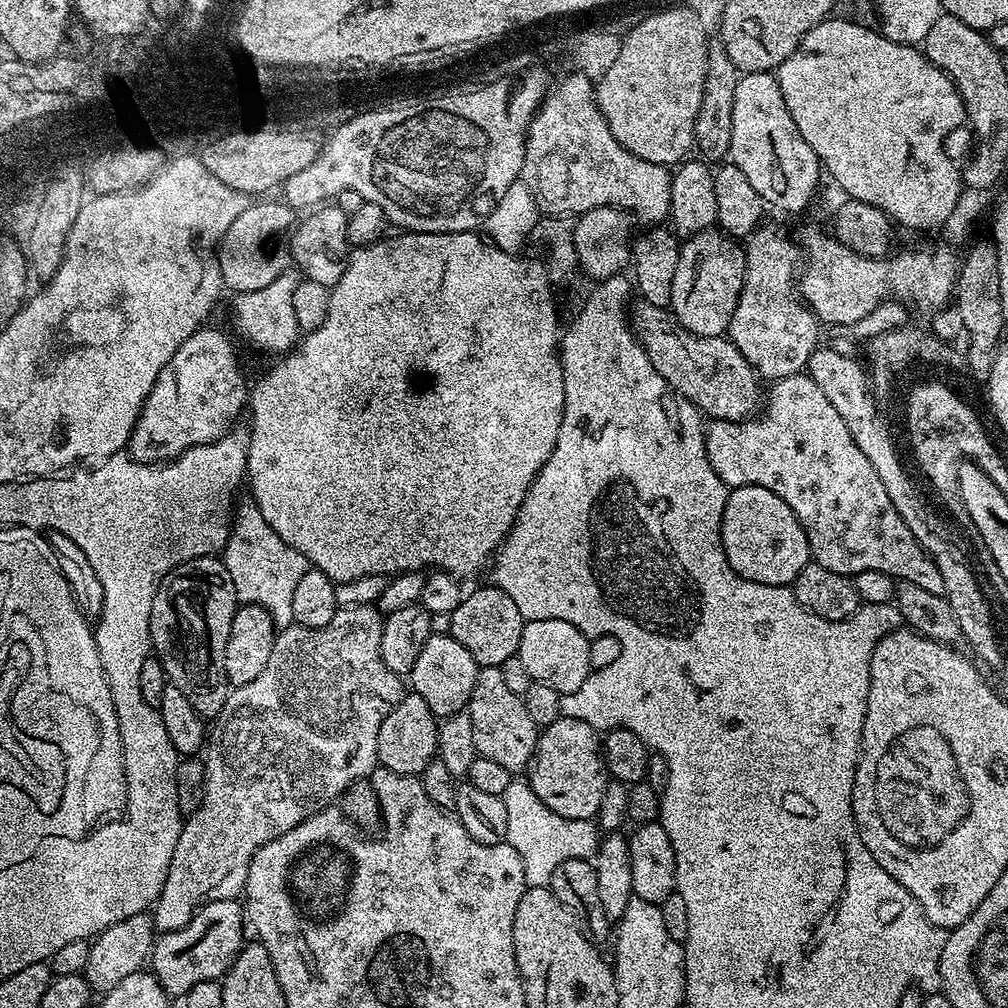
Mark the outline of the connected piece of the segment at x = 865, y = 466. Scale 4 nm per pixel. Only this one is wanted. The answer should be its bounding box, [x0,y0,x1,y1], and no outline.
[704,374,942,596]

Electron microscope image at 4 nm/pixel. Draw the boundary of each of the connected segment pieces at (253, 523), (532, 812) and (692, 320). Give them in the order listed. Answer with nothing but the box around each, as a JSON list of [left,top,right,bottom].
[[222,503,309,629],[503,778,602,887],[670,230,746,336]]

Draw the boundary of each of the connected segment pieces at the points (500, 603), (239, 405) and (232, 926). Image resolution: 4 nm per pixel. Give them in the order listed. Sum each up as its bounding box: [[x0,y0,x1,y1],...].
[[449,586,526,668],[127,326,250,464],[150,899,246,997]]

